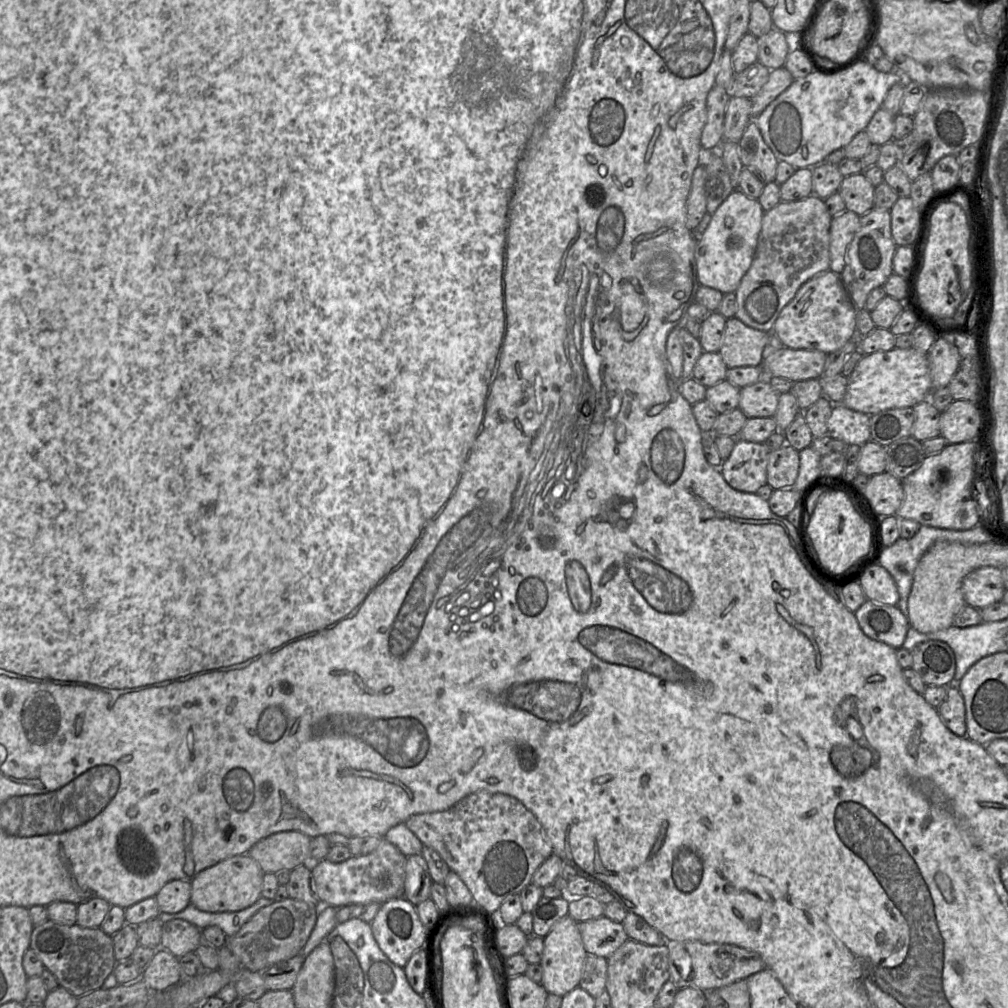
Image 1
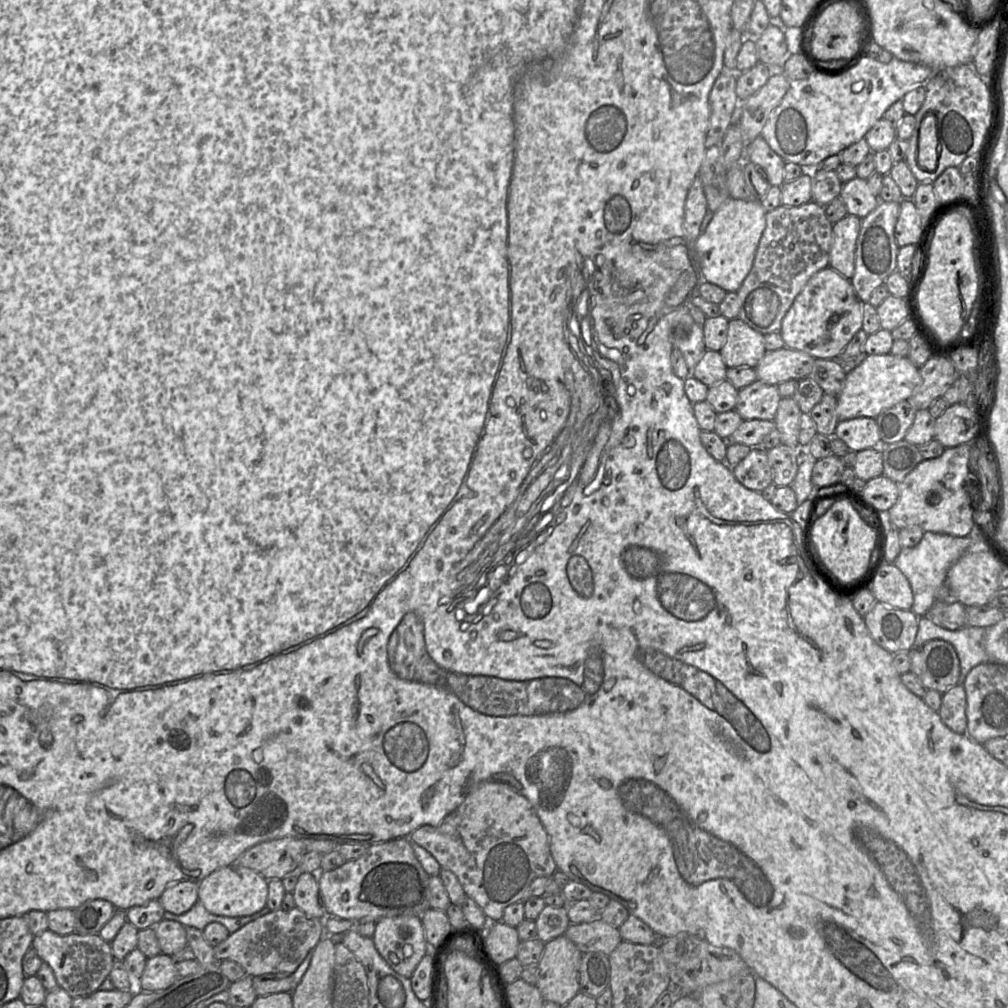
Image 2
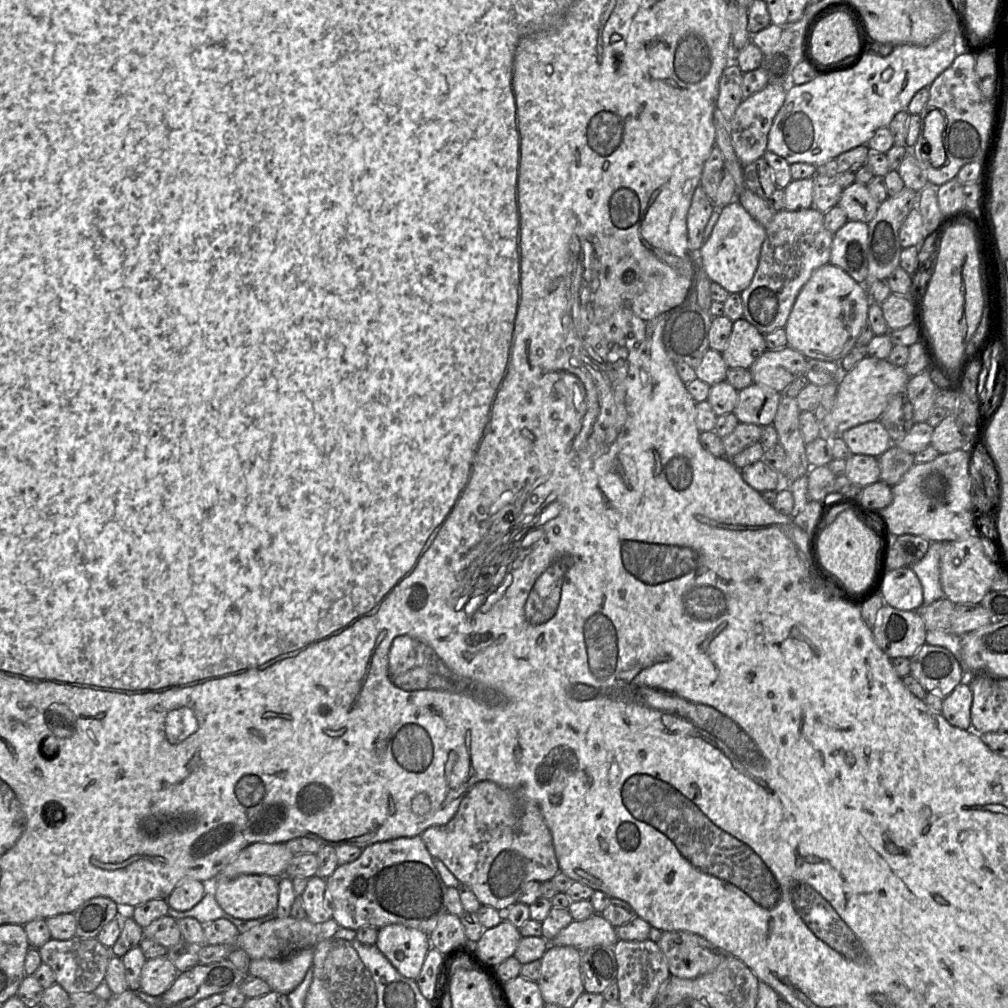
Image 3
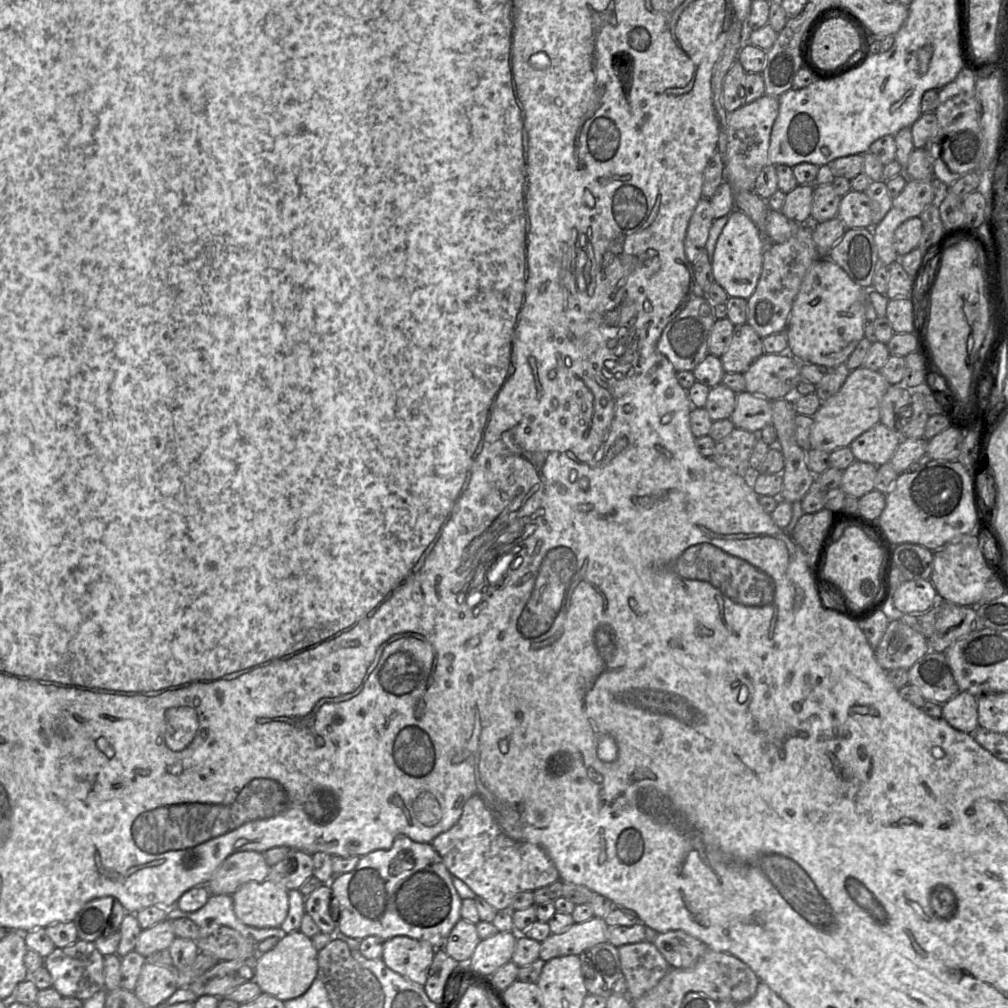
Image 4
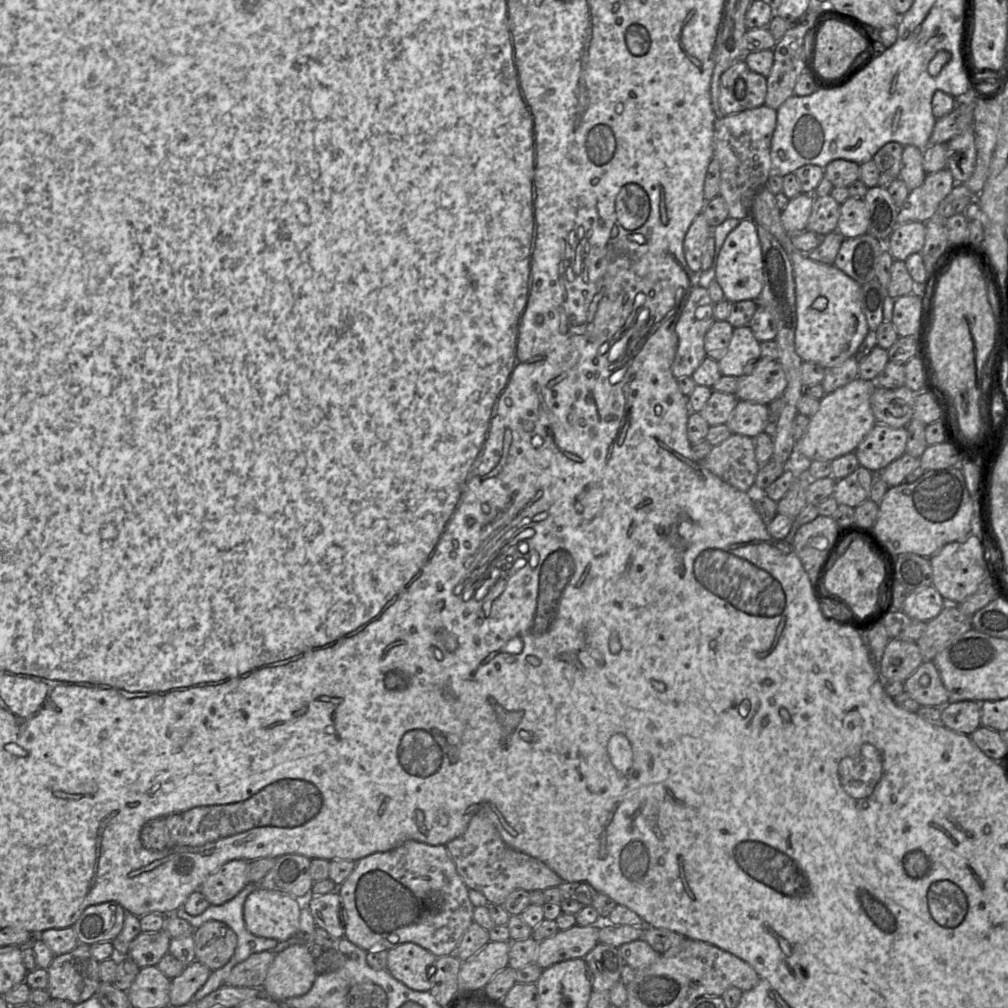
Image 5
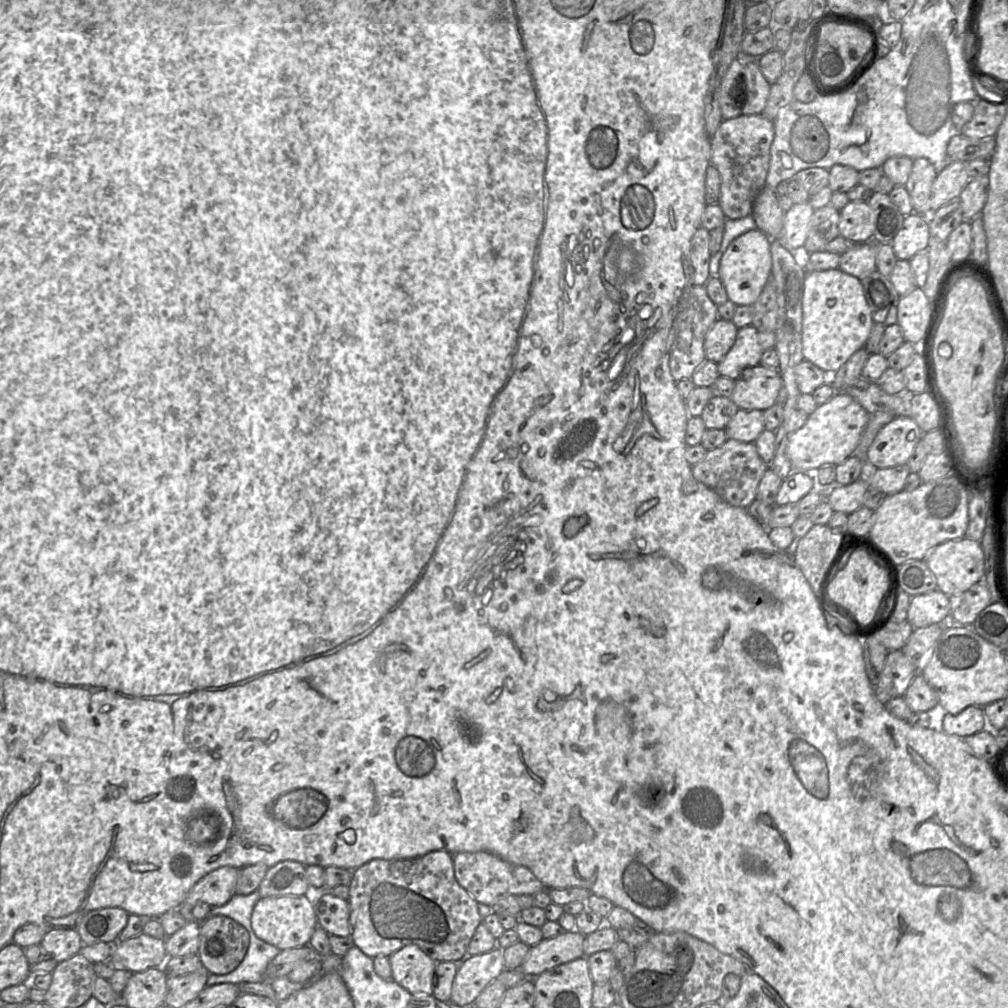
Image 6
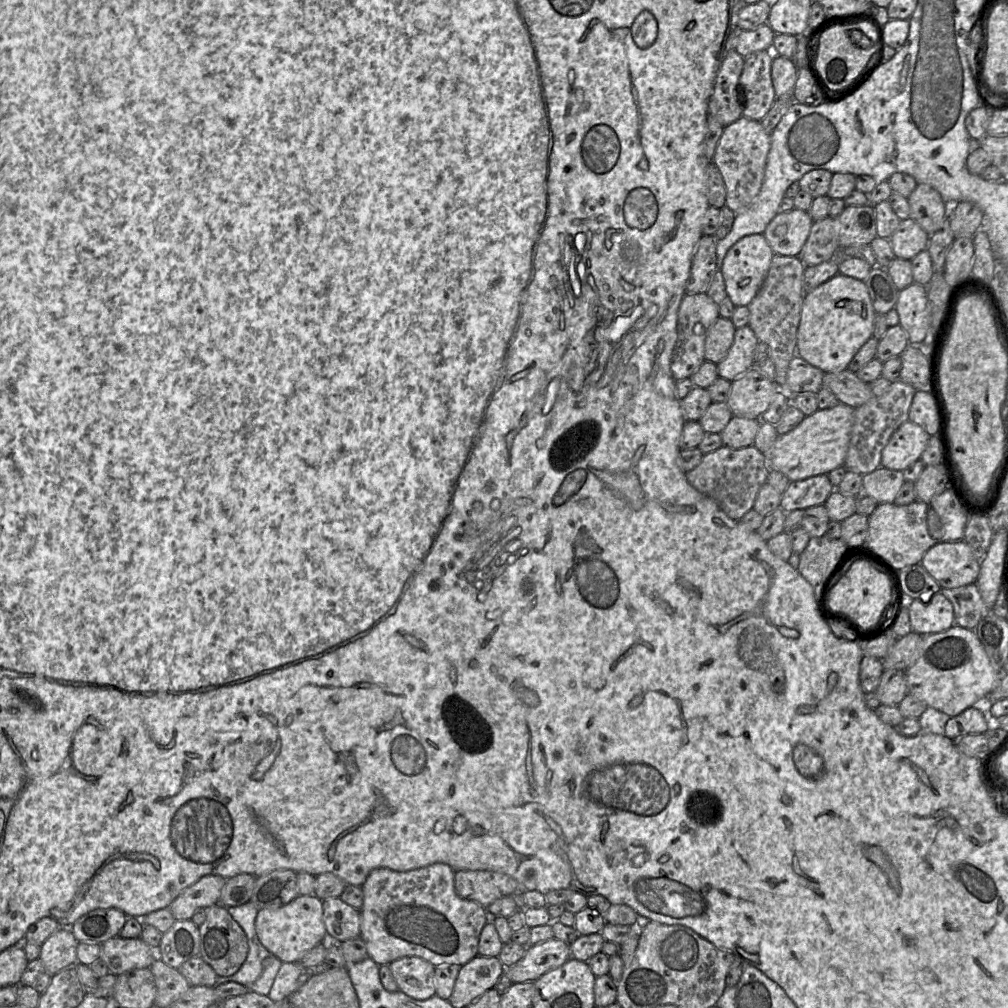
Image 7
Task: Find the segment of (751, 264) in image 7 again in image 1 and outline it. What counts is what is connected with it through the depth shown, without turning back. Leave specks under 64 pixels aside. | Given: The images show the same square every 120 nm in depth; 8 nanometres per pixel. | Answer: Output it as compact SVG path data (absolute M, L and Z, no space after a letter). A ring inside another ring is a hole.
M735 189L712 215L697 242L697 273L700 286L708 286L723 294L735 292L750 268L762 228L764 210L757 199Z

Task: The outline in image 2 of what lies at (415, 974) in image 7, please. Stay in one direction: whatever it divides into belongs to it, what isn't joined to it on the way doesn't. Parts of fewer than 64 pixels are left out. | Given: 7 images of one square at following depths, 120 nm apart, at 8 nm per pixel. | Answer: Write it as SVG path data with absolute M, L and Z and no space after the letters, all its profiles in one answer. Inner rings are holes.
M400 915L376 921L373 941L385 961L400 975L410 978L429 952L420 916Z

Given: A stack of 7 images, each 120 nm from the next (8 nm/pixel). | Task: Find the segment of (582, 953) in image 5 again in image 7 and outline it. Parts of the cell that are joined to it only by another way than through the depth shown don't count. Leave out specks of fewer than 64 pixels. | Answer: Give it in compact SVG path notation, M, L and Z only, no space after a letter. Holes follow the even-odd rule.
M551 938L527 946L524 956L517 963L504 967L504 974L512 983L534 982L571 958L570 945L562 940Z

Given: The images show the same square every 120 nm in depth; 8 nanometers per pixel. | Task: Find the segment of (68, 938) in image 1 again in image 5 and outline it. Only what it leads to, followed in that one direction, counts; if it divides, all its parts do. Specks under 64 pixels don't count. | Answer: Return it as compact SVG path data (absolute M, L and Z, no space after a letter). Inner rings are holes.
M78 944L73 950L54 957L48 968L48 985L45 988L50 997L66 1000L74 1005L80 1004L95 996L101 984L99 964L90 951L90 946Z

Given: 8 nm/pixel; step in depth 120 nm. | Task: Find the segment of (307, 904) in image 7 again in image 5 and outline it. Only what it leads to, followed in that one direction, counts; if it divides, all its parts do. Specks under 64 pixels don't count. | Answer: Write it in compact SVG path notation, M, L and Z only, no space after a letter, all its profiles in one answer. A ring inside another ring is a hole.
M258 887L245 900L243 919L252 934L282 942L297 933L301 909L301 900Z

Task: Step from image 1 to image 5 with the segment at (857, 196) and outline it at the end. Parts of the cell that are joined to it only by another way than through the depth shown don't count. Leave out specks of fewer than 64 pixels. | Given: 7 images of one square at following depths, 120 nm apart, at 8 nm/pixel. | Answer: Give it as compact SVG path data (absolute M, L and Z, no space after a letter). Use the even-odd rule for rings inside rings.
M850 196L840 206L837 231L844 238L853 238L868 232L869 210L864 198Z

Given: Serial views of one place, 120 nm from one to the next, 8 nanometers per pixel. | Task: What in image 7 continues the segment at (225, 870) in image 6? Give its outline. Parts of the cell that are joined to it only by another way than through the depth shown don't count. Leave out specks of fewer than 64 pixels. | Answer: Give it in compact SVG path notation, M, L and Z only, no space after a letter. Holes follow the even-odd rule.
M218 875L203 876L179 894L170 905L170 912L177 921L189 920L198 908L218 904L226 880Z

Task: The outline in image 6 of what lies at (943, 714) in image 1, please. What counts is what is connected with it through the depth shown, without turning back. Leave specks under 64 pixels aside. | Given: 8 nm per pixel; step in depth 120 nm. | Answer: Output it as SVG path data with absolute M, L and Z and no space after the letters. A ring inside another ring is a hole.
M970 705L958 714L946 713L943 719L943 731L950 735L966 737L985 728L984 708Z

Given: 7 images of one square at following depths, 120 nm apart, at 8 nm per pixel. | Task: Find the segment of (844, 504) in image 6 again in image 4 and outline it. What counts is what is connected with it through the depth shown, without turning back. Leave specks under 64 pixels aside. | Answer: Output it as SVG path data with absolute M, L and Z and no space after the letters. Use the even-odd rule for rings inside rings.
M855 460L843 471L840 488L846 495L859 499L874 490L878 467L868 462Z

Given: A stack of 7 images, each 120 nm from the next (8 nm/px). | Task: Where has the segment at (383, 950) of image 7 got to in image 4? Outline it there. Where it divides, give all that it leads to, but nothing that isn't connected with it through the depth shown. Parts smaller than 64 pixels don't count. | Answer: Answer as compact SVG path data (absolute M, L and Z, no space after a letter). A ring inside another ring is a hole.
M400 835L389 849L363 855L352 871L333 877L329 883L332 890L330 913L337 921L337 930L348 937L362 940L368 936L377 936L386 941L396 936L408 936L428 941L435 948L443 948L451 930L462 919L463 899L455 889L452 877L431 843L415 842Z

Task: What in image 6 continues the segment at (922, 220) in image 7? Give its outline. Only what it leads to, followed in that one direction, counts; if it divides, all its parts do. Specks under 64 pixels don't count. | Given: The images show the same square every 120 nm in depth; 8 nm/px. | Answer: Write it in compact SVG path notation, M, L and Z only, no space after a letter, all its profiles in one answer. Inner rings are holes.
M924 157L913 160L908 181L905 184L909 193L914 213L929 215L931 210L931 191L938 174L932 162Z

